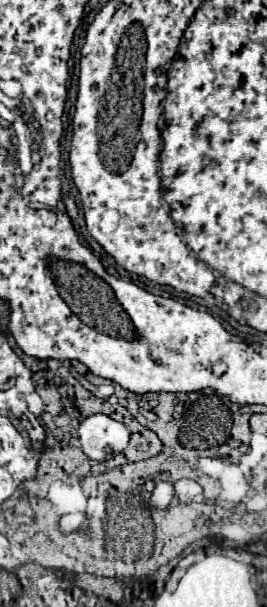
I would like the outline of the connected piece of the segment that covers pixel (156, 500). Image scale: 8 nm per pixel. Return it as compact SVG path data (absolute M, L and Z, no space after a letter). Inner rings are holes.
M160 482L150 498L150 506L152 508L166 508L170 504L170 500L174 498L174 488L168 482Z

